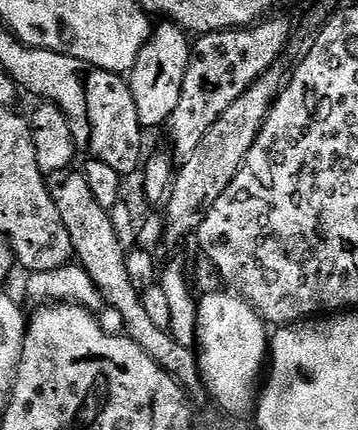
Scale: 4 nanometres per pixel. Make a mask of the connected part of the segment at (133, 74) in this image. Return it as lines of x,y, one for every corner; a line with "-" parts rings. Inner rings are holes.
168,21
162,22
151,35
145,48
139,53
132,71
128,72
127,82
135,97
135,109
139,109
142,128
164,128
179,105
183,93
183,77
187,77
191,58
191,39
181,28

